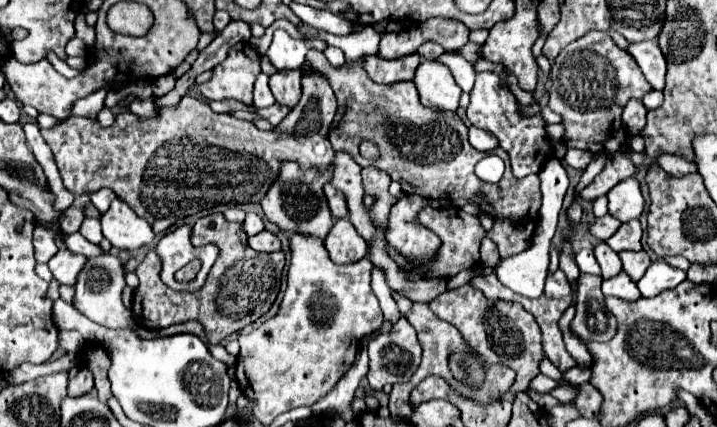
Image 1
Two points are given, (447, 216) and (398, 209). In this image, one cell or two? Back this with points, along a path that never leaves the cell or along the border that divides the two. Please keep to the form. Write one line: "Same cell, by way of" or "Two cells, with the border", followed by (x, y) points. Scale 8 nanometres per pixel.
Two cells, with the border (435, 255), (435, 252), (438, 252), (441, 245), (440, 238), (433, 231), (427, 230), (415, 222), (416, 215), (427, 204)

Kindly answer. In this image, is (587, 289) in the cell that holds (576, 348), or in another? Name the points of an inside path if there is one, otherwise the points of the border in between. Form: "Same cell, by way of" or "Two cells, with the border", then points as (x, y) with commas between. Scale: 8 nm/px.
Two cells, with the border (575, 305), (575, 315), (572, 319), (572, 322), (570, 323), (570, 329), (572, 330), (572, 333), (580, 341), (582, 341), (582, 343), (587, 345)

